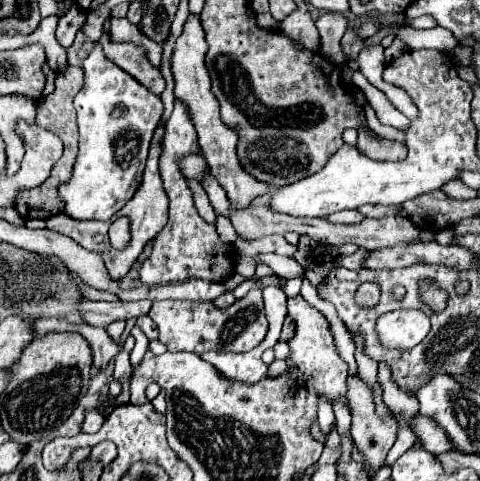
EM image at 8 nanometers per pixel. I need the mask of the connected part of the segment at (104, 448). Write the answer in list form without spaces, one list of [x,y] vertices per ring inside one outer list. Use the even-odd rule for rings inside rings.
[[[102,441],[92,449],[92,455],[88,459],[98,459],[104,465],[108,465],[112,459],[116,459],[116,447],[110,441]]]

